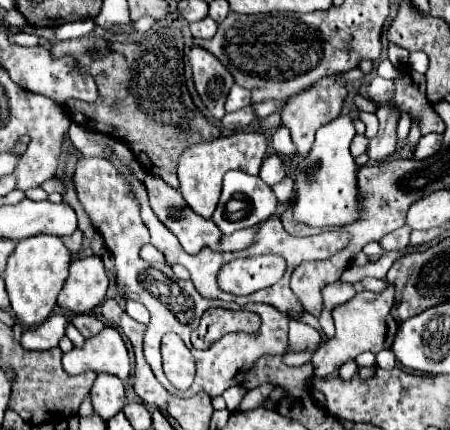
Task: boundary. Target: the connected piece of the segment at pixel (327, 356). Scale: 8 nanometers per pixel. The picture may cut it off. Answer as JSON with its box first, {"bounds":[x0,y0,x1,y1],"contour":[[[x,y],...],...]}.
{"bounds":[313,286,397,378],"contour":[[[387,286],[387,290],[381,294],[371,294],[365,290],[365,292],[359,292],[355,298],[351,298],[349,302],[337,306],[333,310],[333,322],[335,322],[337,334],[333,340],[323,342],[321,352],[315,352],[315,356],[313,356],[313,368],[315,368],[317,378],[331,376],[345,362],[357,358],[361,352],[369,350],[369,352],[377,354],[379,350],[391,348],[395,332],[397,332],[397,322],[389,314],[389,310],[395,304],[393,294],[395,294],[393,286]]]}

